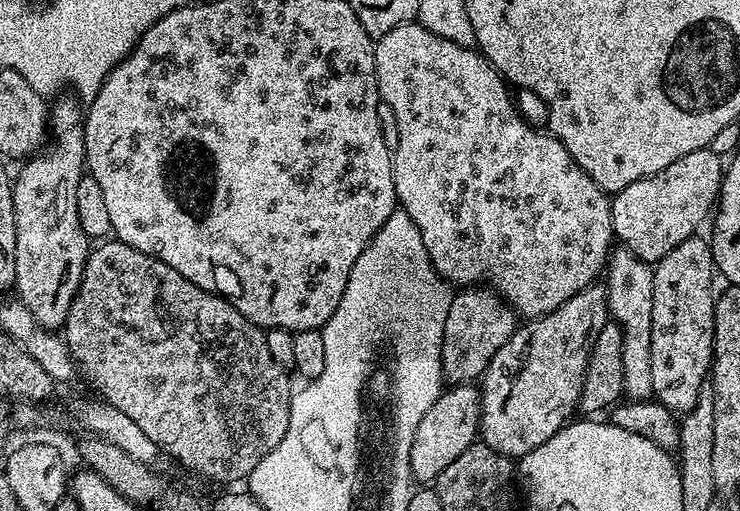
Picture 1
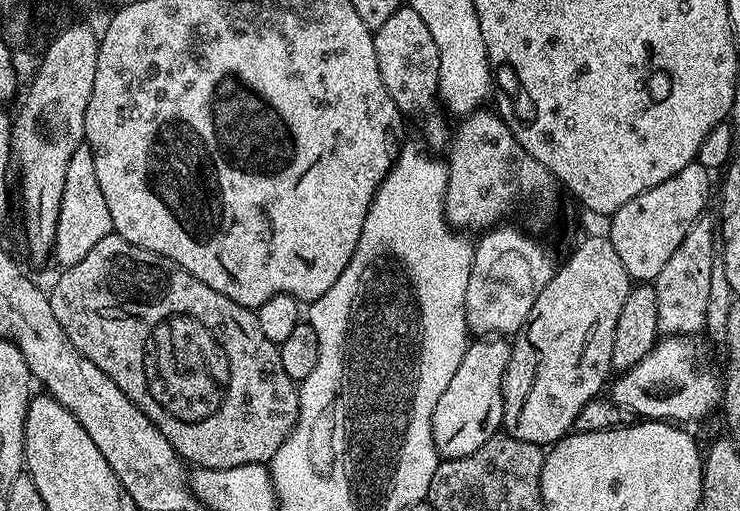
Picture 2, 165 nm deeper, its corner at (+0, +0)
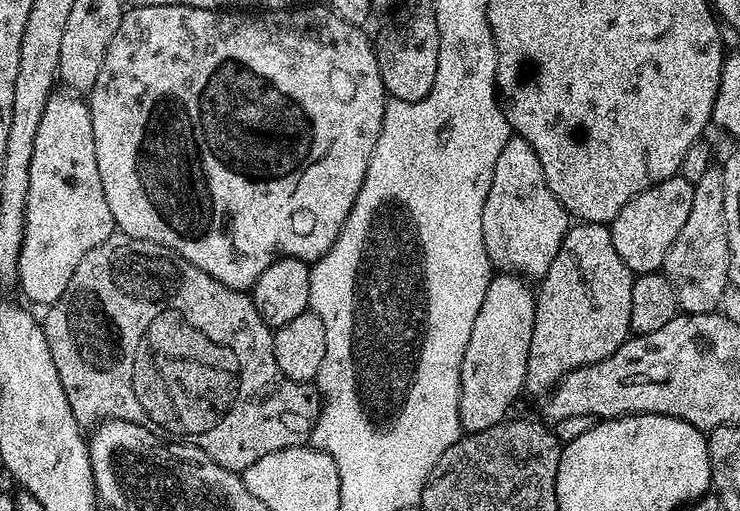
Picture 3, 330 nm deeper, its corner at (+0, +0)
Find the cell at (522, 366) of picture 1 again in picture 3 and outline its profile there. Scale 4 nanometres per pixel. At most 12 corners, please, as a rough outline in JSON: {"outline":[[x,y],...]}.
{"outline":[[576,222],[536,292],[527,395],[629,339],[634,273]]}

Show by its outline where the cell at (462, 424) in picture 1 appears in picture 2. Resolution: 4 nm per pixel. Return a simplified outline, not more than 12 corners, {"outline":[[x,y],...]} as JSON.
{"outline":[[504,338],[469,343],[434,406],[443,459],[466,458],[504,423]]}

